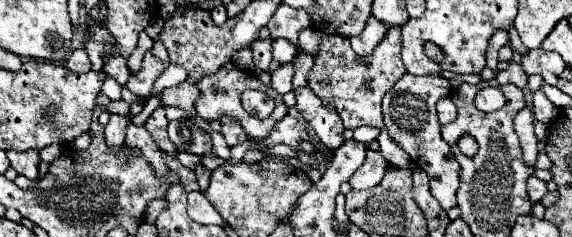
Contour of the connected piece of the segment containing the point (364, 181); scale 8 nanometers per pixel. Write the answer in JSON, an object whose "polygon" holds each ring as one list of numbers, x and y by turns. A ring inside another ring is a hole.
{"polygon":[[368,150,366,152,366,162,352,174,348,180,354,190,364,190,364,188,374,188,386,174,388,162,380,152]]}

